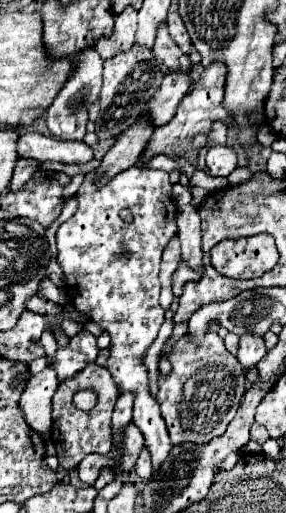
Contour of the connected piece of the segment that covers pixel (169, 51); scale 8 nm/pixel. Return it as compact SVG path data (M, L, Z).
M162 22L162 26L158 26L158 36L154 42L154 56L156 56L156 66L164 74L190 68L190 58L172 42L172 38L168 34L168 26L164 22Z

